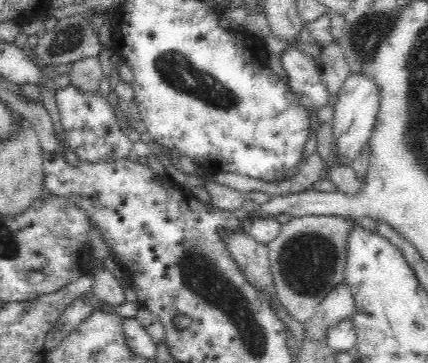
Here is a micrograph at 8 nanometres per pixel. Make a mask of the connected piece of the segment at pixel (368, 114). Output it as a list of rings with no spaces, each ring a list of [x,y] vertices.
[[[351,73],[349,77],[341,85],[341,89],[338,91],[338,100],[334,105],[335,113],[332,120],[332,130],[335,136],[334,149],[336,149],[336,155],[338,155],[338,161],[341,164],[352,164],[352,159],[361,153],[361,147],[363,147],[372,136],[375,122],[380,110],[380,89],[376,84],[376,81],[367,75],[362,73]]]

